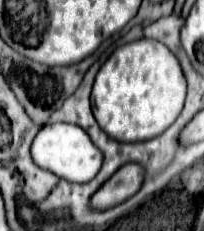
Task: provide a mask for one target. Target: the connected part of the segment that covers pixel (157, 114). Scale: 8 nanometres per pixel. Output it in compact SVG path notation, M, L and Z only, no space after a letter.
M141 38L117 48L97 72L91 106L97 124L113 140L143 142L167 130L183 110L187 82L175 54L161 42Z

